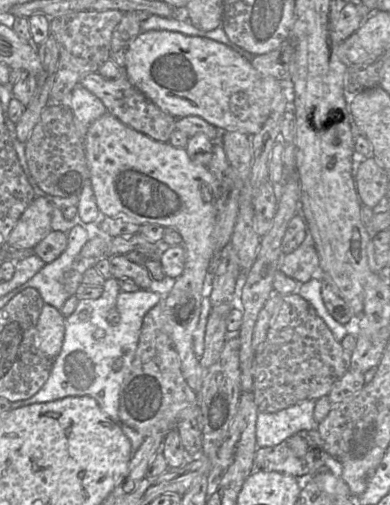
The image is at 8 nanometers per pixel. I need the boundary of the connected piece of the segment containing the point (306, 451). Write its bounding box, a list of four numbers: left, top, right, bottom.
[254,429,342,477]

